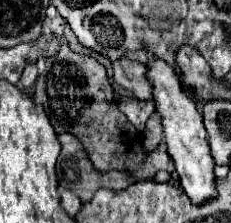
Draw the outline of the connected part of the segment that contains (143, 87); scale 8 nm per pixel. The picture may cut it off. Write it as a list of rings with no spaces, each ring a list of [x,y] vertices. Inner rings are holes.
[[[120,59],[114,65],[114,81],[132,91],[136,99],[140,101],[152,101],[152,83],[146,75],[146,67],[142,63],[136,61],[128,61],[128,59]]]

